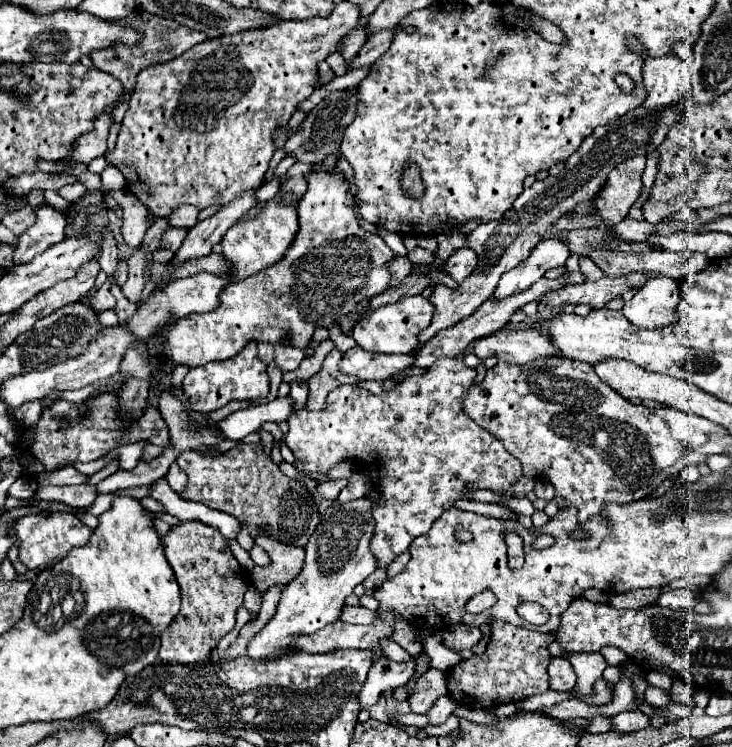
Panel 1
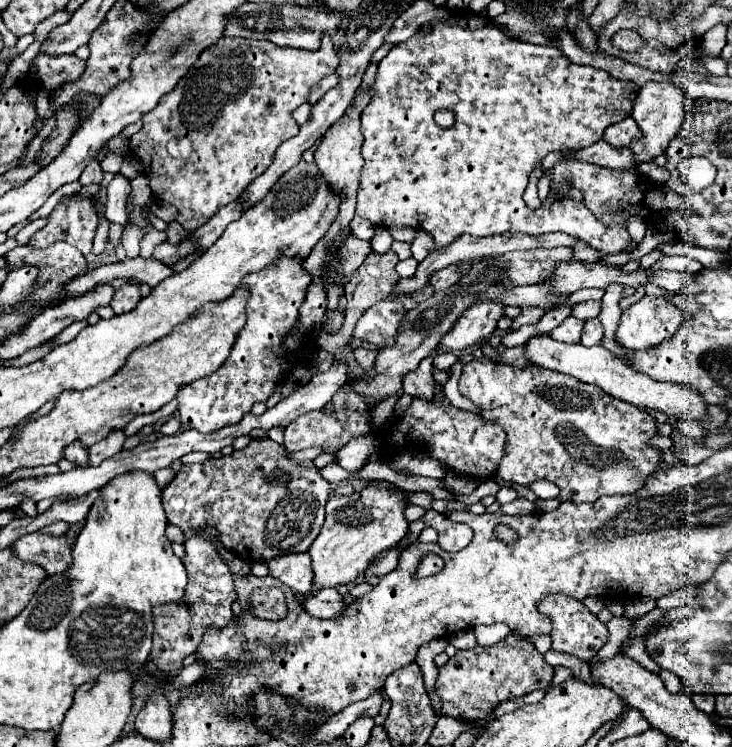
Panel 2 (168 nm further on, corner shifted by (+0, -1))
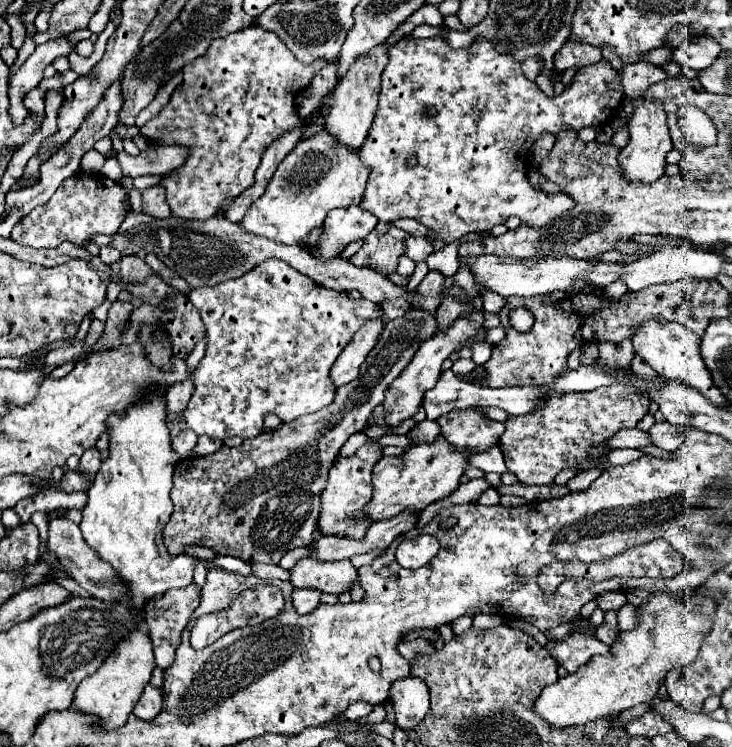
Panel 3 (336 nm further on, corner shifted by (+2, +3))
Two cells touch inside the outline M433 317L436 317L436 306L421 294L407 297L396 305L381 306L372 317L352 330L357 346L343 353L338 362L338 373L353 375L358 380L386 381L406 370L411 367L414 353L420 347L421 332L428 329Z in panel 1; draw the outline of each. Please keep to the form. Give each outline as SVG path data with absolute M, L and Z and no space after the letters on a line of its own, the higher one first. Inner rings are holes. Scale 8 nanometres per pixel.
M421 294L407 297L396 305L381 306L368 320L360 322L352 330L352 336L363 350L379 354L414 355L420 347L420 334L428 329L433 317L436 317L436 306L430 299Z
M355 346L343 353L338 362L338 373L353 375L358 380L390 379L411 367L414 355L379 354Z

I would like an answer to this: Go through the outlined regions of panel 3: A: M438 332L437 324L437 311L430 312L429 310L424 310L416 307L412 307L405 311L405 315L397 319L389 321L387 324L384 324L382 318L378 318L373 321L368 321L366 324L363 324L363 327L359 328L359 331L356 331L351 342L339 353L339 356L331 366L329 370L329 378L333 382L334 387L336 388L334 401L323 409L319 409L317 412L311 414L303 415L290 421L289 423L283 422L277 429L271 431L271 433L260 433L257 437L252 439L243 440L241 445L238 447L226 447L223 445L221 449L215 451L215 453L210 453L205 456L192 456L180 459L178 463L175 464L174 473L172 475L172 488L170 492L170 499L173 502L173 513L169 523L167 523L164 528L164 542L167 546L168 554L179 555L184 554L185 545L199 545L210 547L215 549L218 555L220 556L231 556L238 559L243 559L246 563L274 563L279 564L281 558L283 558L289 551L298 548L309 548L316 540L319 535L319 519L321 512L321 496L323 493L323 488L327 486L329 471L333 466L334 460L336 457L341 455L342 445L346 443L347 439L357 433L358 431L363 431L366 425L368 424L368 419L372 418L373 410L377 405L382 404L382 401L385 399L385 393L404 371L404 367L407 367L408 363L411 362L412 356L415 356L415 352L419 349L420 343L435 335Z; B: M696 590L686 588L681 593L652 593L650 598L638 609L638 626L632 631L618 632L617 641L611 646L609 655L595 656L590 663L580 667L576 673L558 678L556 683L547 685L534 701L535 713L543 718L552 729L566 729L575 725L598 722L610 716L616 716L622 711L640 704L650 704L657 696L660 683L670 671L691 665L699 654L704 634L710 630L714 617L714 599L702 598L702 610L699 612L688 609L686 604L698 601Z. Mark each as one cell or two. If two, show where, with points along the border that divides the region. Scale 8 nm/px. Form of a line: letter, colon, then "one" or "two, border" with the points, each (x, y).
A: two, border (384, 324), (374, 346), (367, 353), (362, 365), (358, 369), (356, 377), (336, 388)
B: one

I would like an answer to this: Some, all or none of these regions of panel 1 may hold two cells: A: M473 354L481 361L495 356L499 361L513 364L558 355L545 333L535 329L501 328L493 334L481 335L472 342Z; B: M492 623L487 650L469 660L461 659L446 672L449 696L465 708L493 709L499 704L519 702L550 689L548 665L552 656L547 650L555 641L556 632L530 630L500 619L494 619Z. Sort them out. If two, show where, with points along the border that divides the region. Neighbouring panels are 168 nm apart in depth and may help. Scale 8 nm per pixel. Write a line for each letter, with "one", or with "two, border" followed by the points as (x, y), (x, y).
A: one
B: one

